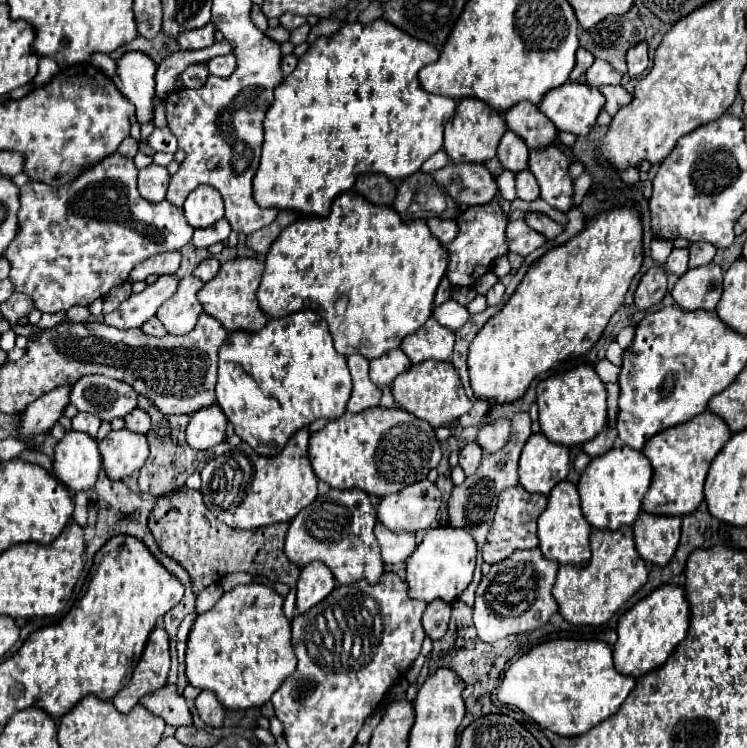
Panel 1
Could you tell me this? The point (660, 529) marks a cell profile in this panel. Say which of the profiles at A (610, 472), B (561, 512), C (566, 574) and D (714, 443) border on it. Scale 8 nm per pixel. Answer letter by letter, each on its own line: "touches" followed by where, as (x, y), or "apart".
A: touches (635, 518)
B: apart
C: touches (636, 549)
D: touches (660, 515)

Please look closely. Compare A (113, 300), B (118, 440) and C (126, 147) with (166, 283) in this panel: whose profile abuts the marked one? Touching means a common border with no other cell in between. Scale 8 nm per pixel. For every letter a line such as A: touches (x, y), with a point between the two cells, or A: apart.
A: touches (118, 305)
B: apart
C: apart

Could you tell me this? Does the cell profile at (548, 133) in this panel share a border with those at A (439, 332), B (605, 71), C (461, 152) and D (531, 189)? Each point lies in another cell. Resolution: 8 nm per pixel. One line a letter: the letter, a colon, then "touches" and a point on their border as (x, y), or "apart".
A: apart
B: apart
C: touches (504, 121)
D: apart

